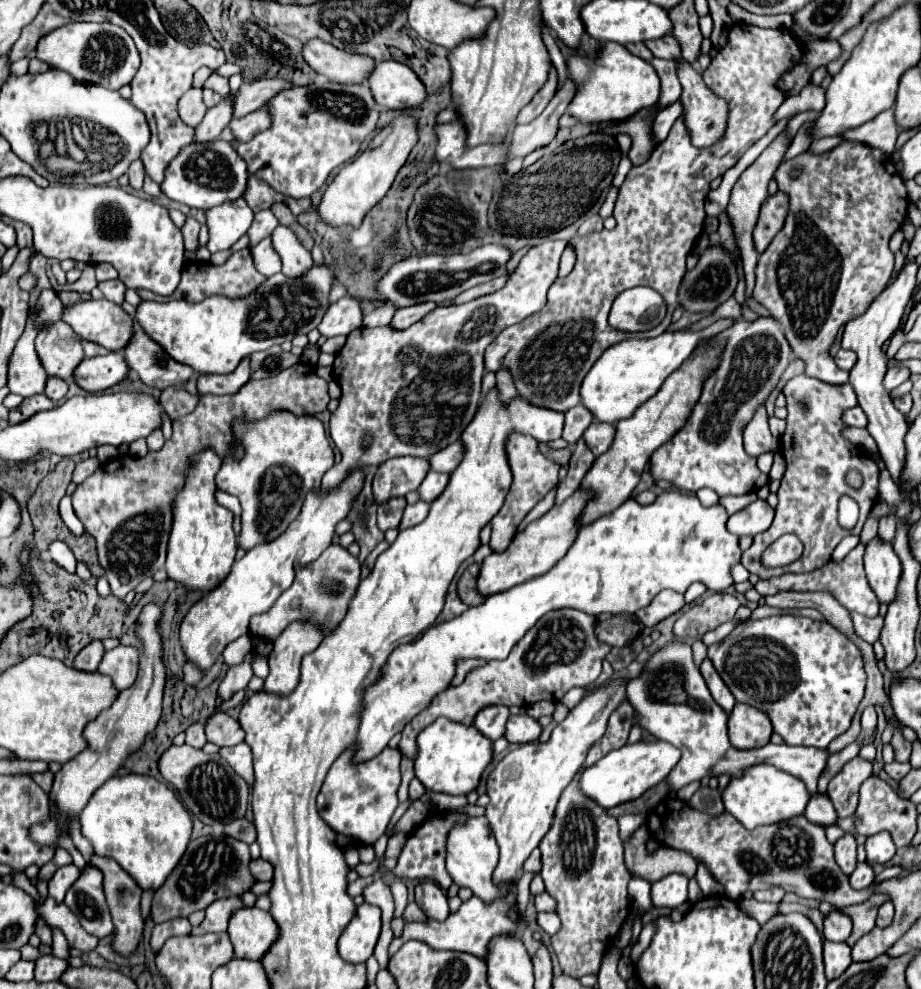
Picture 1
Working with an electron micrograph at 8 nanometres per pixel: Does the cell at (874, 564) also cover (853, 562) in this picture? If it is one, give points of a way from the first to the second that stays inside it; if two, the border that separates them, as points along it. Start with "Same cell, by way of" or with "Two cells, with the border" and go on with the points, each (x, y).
Two cells, with the border (866, 546), (864, 551), (864, 571), (866, 579), (869, 581), (870, 587), (877, 595), (880, 603)

